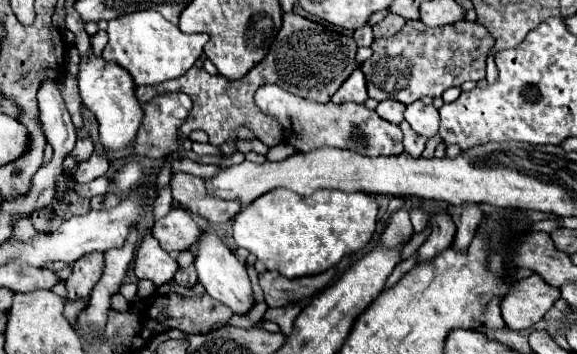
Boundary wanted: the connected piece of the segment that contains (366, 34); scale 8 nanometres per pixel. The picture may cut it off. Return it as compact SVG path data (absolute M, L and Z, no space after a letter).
M365 25L365 27L361 27L361 29L357 29L355 33L353 33L353 39L359 43L359 45L371 45L373 43L373 31L371 31L371 27L369 25Z

